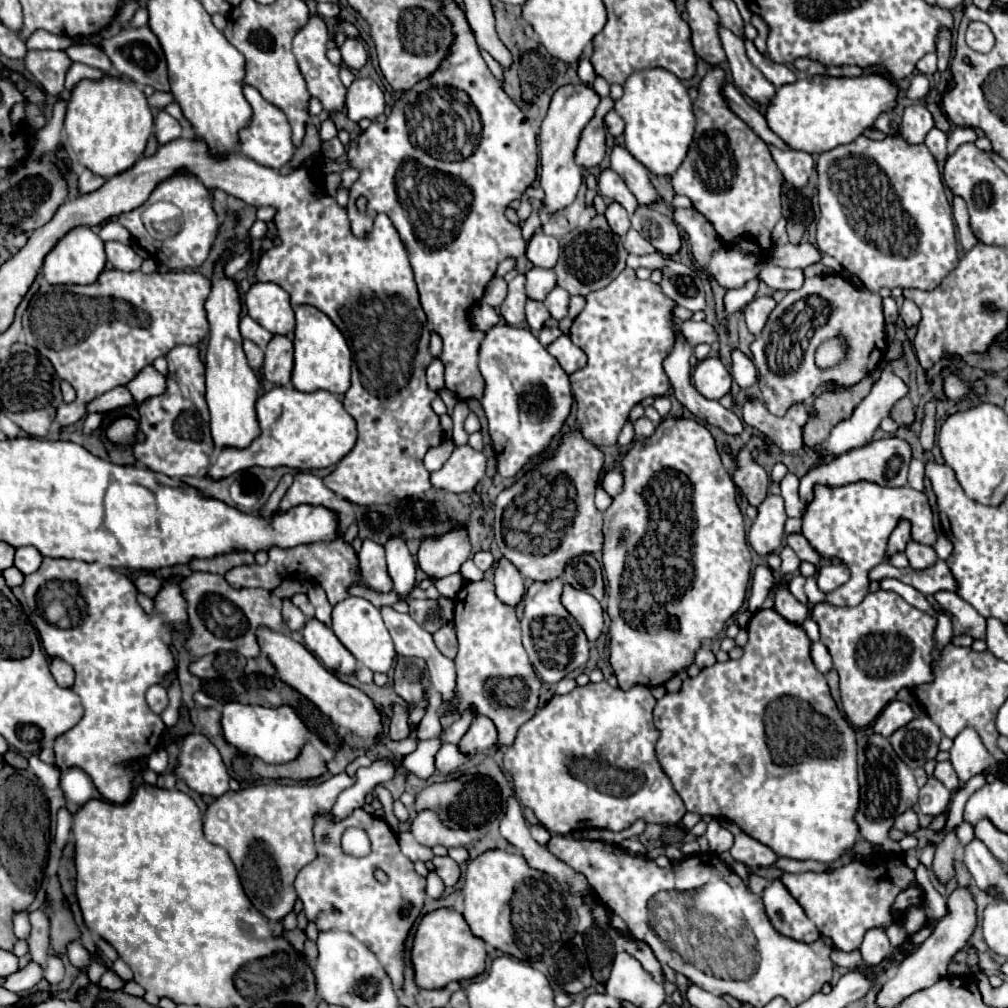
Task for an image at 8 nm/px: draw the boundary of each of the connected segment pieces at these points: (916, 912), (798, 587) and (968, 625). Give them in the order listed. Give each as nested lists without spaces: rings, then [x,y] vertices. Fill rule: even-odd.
[[[911,905],[905,911],[905,915],[903,915],[903,923],[905,923],[905,929],[908,935],[919,931],[925,925],[925,921],[927,921],[927,917],[925,917],[925,911],[923,911],[921,905],[917,905],[917,907]]]
[[[795,575],[795,577],[789,581],[789,585],[787,585],[787,589],[795,595],[795,599],[797,599],[799,603],[807,603],[807,597],[805,597],[805,593],[803,593],[803,585],[805,585],[805,577],[803,577],[803,575]]]
[[[937,591],[937,603],[951,615],[953,635],[969,635],[973,639],[985,639],[985,617],[981,617],[969,603],[965,603],[957,593]]]

